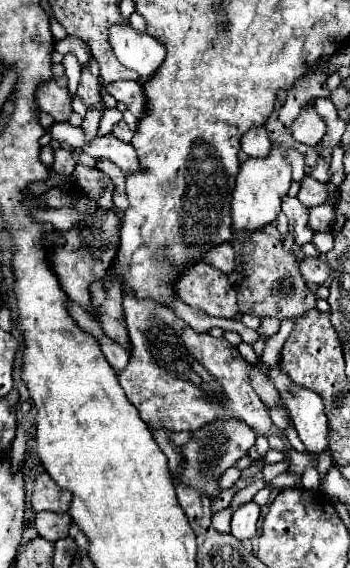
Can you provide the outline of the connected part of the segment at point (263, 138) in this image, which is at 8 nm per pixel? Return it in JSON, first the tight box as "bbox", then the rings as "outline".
{"bbox":[242,126,270,158],"outline":[[[260,126],[260,128],[252,128],[242,136],[242,150],[252,156],[252,158],[262,158],[270,152],[270,138],[268,132]]]}

